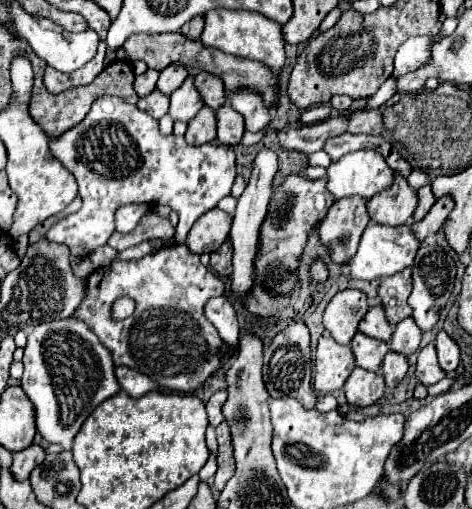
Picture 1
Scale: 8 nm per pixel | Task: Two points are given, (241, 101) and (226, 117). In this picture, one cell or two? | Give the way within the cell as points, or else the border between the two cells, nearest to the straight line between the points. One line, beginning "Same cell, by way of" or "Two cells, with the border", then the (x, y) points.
Two cells, with the border (227, 102), (230, 104), (230, 107), (233, 107), (237, 112), (239, 112), (239, 114), (241, 114), (241, 116), (243, 116), (246, 131)

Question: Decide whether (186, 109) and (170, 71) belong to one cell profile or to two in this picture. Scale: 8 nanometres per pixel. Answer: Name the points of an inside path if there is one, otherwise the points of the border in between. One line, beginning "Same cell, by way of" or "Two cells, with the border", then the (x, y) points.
Two cells, with the border (170, 96), (179, 86), (181, 86), (181, 84), (183, 84), (185, 78), (187, 78), (187, 76), (190, 73)

